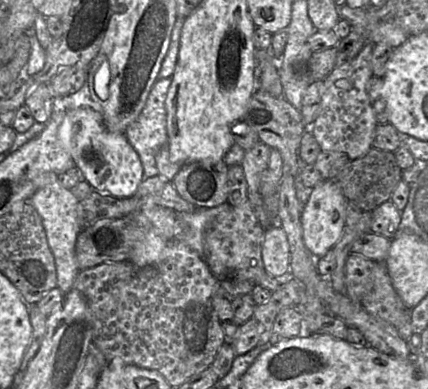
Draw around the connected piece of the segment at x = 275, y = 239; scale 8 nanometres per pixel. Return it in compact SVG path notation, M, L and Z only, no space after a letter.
M281 227L266 228L262 246L262 260L266 273L279 277L289 270L290 248Z

